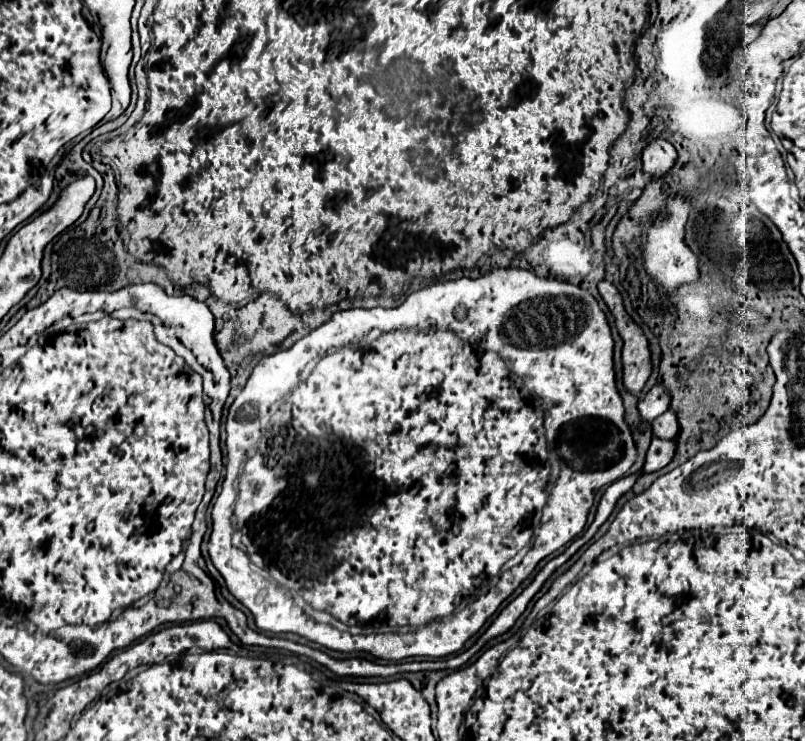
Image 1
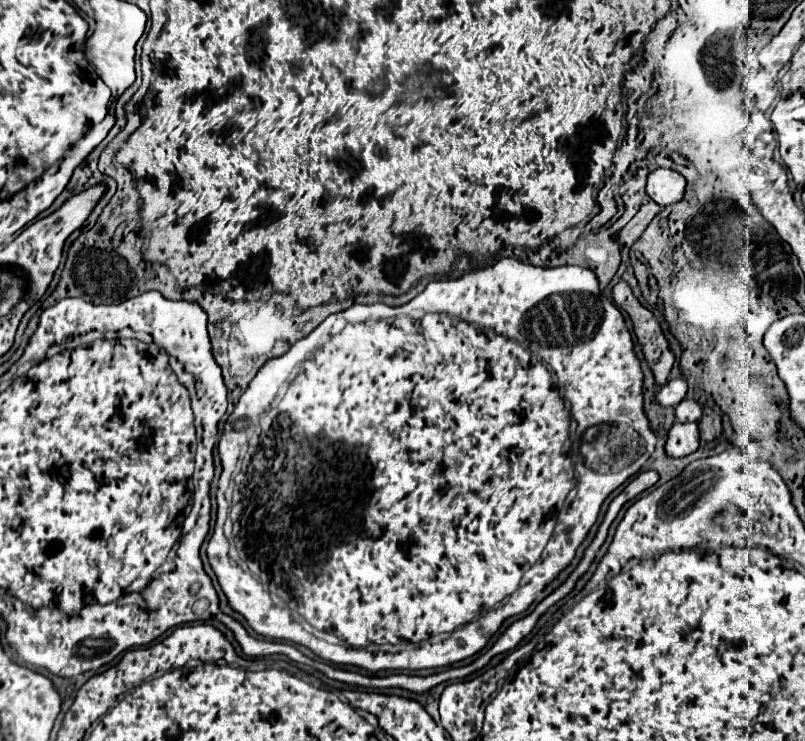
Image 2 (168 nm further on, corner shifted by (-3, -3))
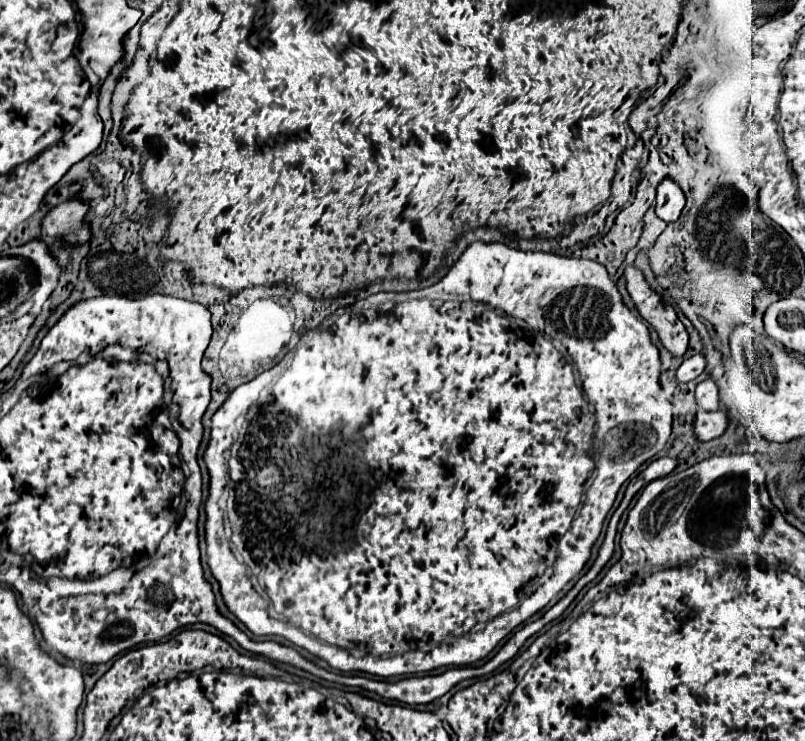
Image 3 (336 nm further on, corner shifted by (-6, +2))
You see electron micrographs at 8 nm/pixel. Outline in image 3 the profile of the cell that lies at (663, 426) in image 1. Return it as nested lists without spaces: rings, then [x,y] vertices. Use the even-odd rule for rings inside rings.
[[[707,378],[703,382],[697,384],[697,390],[695,390],[695,400],[697,400],[697,406],[701,410],[717,410],[719,408],[719,396],[717,396],[717,384]]]

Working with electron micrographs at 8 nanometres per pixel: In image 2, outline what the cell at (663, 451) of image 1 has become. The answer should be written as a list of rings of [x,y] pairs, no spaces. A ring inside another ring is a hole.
[[[676,423],[666,441],[668,457],[686,457],[694,453],[700,445],[700,427],[698,423]]]

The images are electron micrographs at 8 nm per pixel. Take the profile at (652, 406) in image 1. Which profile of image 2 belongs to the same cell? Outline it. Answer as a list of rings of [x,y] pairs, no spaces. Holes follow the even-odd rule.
[[[676,377],[662,387],[656,399],[660,405],[678,405],[686,397],[686,391],[688,391],[688,383],[684,381],[684,377]]]

